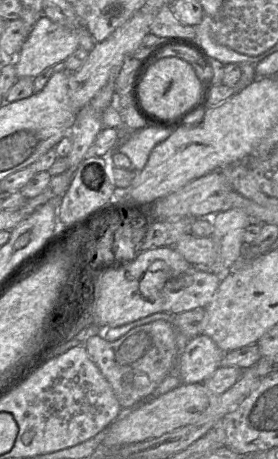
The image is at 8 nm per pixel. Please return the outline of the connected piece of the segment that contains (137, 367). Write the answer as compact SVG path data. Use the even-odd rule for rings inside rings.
M156 320L134 327L115 341L107 341L99 335L92 336L85 343L85 348L90 358L111 385L122 410L127 410L152 397L155 389L171 373L178 360L176 339L177 331L170 322Z

